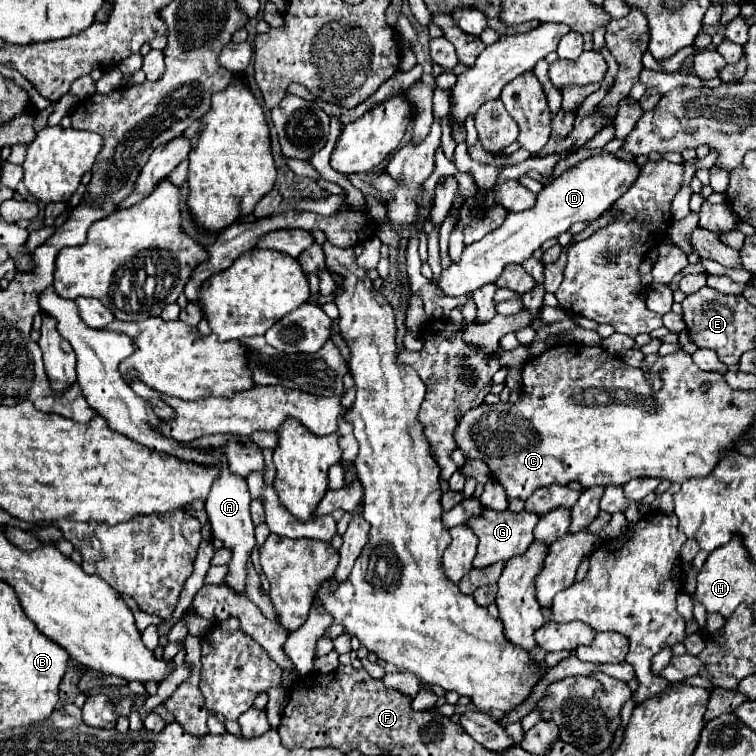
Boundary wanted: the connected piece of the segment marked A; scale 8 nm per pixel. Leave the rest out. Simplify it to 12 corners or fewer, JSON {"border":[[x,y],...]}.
{"border":[[222,466],[206,512],[212,534],[232,552],[226,586],[246,594],[256,546],[250,492]]}

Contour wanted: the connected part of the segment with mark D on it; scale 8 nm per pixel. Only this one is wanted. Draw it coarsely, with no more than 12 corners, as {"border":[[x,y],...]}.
{"border":[[596,154],[538,192],[534,208],[466,246],[436,286],[494,284],[546,240],[600,218],[636,162]]}

